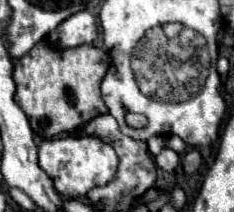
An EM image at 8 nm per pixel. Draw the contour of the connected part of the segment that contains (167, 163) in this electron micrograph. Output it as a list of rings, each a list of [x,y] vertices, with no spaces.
[[[162,149],[160,155],[154,157],[154,161],[156,161],[156,165],[158,165],[160,169],[164,169],[164,171],[174,171],[174,169],[180,165],[180,157],[178,157],[178,153],[172,151],[172,149]]]

